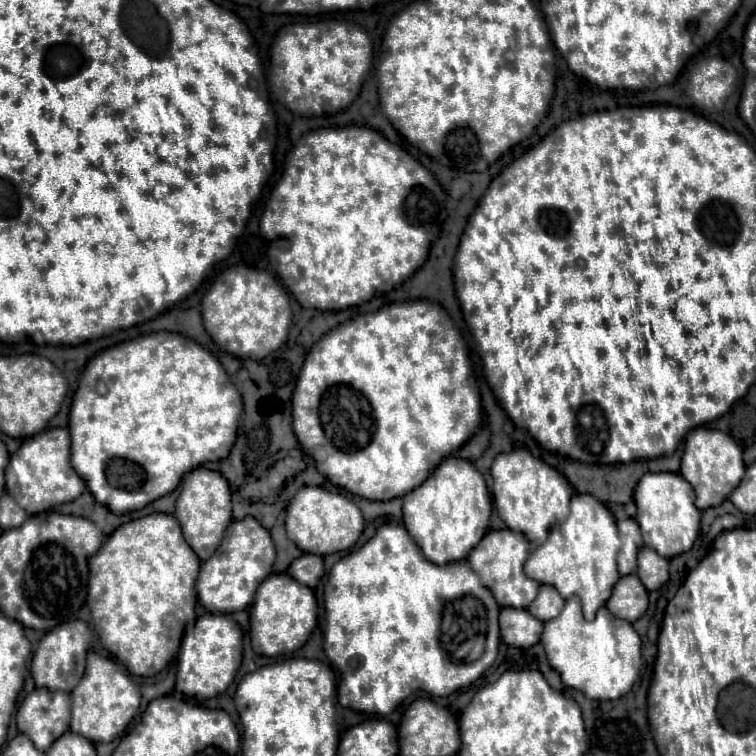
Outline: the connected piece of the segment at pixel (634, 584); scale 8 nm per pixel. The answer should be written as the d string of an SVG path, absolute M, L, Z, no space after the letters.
M636 574L622 576L614 590L612 596L606 602L606 608L616 614L618 618L624 618L628 622L638 620L646 608L648 608L648 592L644 590L642 582L636 578Z

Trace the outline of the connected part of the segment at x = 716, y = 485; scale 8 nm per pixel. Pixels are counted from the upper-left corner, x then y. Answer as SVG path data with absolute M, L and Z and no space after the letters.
M698 426L698 428L690 430L686 436L680 474L692 484L692 488L696 492L696 508L698 510L718 506L738 486L740 478L744 476L742 450L726 432Z

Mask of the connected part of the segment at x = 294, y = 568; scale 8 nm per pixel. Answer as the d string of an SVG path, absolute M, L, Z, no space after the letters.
M302 554L300 558L296 558L288 572L292 574L292 578L296 578L298 582L304 582L306 586L316 588L318 580L324 576L324 562L322 556L316 554Z

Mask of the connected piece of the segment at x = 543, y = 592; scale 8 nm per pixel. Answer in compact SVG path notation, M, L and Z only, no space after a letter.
M542 584L536 600L532 602L532 606L528 606L528 612L546 622L556 618L556 614L560 614L562 608L564 608L564 598L560 596L560 592L550 584Z

